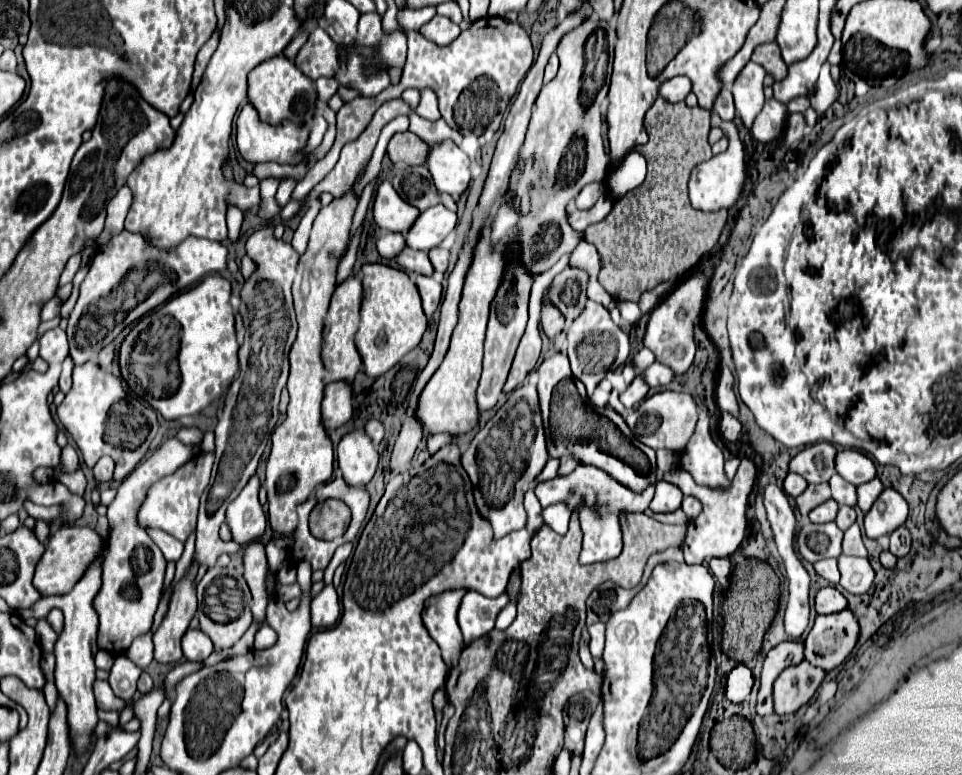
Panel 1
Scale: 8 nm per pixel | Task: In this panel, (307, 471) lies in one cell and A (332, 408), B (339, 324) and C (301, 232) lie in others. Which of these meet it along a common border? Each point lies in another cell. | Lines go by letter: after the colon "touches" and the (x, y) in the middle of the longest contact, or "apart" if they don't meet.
A: touches (320, 410)
B: touches (321, 337)
C: touches (310, 231)

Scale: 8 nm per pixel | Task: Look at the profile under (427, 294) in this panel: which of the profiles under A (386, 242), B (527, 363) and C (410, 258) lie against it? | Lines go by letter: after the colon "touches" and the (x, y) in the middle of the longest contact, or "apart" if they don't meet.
A: apart
B: apart
C: touches (423, 274)

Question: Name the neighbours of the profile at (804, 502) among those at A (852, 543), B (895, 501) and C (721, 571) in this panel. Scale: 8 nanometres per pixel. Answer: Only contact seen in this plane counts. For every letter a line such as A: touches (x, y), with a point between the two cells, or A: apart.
A: apart
B: apart
C: apart

